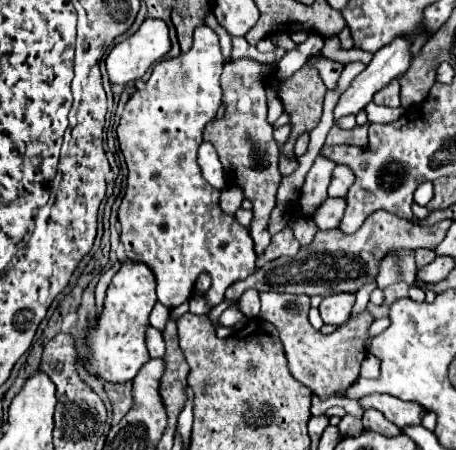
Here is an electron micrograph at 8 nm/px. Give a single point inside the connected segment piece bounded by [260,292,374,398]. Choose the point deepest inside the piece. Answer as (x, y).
(326, 364)

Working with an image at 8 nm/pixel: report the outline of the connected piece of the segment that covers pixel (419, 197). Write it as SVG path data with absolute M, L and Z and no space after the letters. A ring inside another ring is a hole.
M432 182L420 184L420 186L416 188L416 192L414 192L414 200L416 200L416 204L420 204L420 206L426 206L426 204L432 200L432 196L434 196Z

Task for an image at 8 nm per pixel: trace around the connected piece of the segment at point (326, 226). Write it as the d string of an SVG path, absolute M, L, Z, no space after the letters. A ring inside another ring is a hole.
M328 198L312 216L318 230L330 230L336 228L342 220L344 212L344 198Z

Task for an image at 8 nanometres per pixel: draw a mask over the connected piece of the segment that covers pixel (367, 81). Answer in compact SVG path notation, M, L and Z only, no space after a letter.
M394 40L386 48L380 48L368 68L358 74L350 88L340 96L336 108L334 108L334 118L342 118L348 114L358 116L360 110L368 102L372 102L372 96L382 90L386 84L390 84L394 78L400 78L412 62L410 56L410 42L408 40Z

